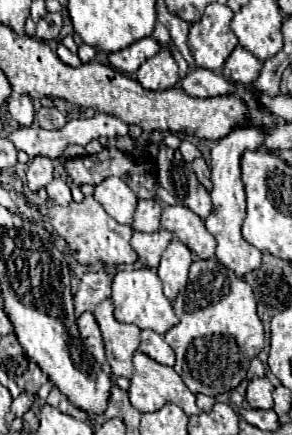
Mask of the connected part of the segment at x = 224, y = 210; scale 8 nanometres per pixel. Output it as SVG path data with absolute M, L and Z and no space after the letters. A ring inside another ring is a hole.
M236 128L236 132L230 132L226 138L218 140L218 144L212 148L212 160L210 160L210 170L212 170L212 212L206 218L206 228L210 234L214 234L218 246L216 246L216 258L230 270L234 270L238 276L244 276L246 272L252 272L260 266L260 252L250 246L242 234L242 222L246 218L246 198L244 198L244 186L240 180L240 156L242 152L262 148L264 142L264 132L258 128Z

